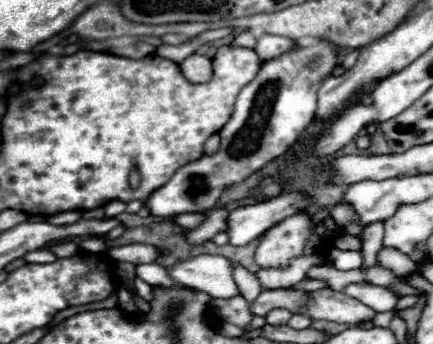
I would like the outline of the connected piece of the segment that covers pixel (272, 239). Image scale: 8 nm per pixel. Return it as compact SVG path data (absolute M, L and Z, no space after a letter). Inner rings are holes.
M293 214L283 222L275 224L267 230L257 246L255 260L261 268L283 266L291 258L301 256L305 248L305 240L309 238L311 218L307 214Z

